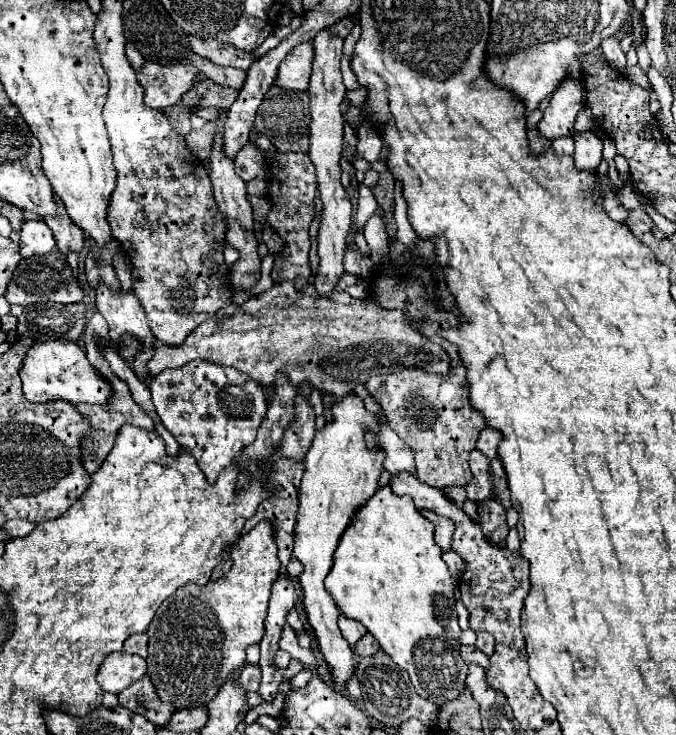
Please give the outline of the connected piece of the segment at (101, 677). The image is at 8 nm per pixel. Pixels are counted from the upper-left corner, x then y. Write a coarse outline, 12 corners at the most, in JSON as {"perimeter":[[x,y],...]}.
{"perimeter":[[127,652],[105,656],[97,682],[119,694],[141,680],[147,666]]}

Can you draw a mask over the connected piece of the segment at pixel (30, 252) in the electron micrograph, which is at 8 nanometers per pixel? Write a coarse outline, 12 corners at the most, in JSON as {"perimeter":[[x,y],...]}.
{"perimeter":[[43,220],[21,226],[21,256],[41,256],[55,248]]}

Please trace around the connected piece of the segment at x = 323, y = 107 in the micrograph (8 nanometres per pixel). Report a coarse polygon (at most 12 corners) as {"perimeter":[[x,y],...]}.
{"perimeter":[[313,38],[309,158],[323,218],[319,296],[335,292],[353,206],[339,182],[343,38]]}

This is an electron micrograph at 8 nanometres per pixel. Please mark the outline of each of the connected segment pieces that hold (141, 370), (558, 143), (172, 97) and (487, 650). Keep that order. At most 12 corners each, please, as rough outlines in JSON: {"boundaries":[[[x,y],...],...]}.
{"boundaries":[[[99,284],[97,310],[111,340],[137,336],[143,350],[129,366],[147,384],[155,336],[133,292]],[[563,136],[553,142],[557,154],[573,154],[573,138]],[[145,62],[145,104],[163,110],[191,88],[197,68]],[[477,632],[475,648],[483,654],[493,654],[493,636]]]}

